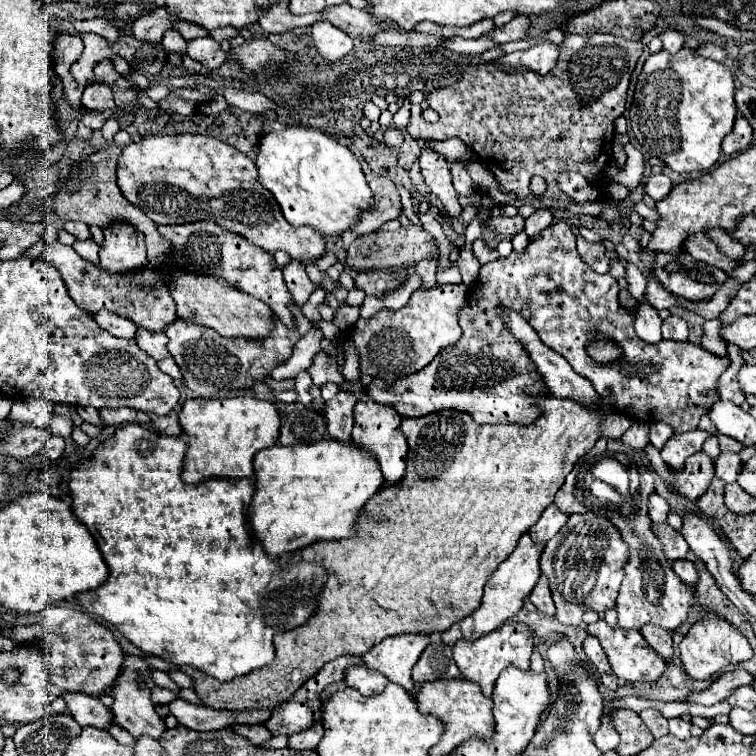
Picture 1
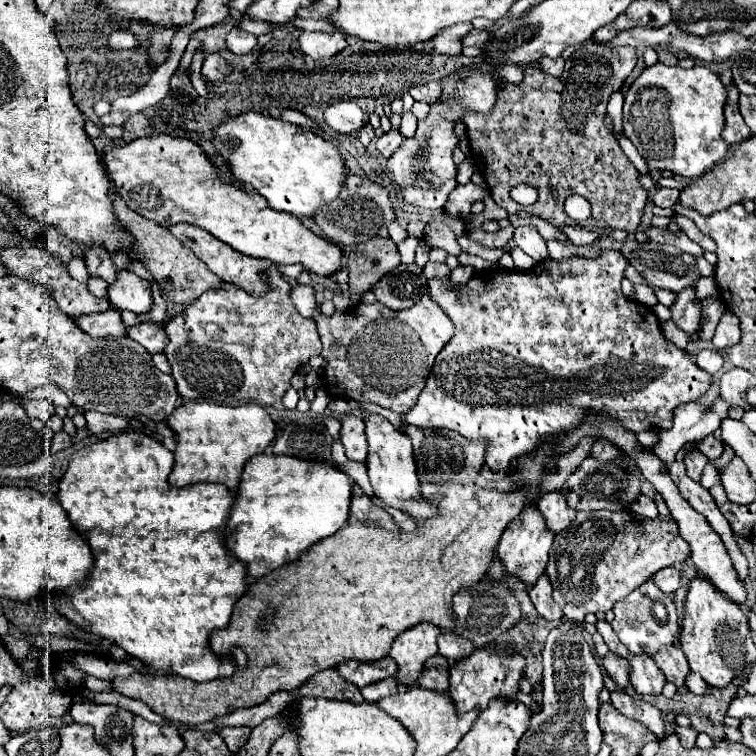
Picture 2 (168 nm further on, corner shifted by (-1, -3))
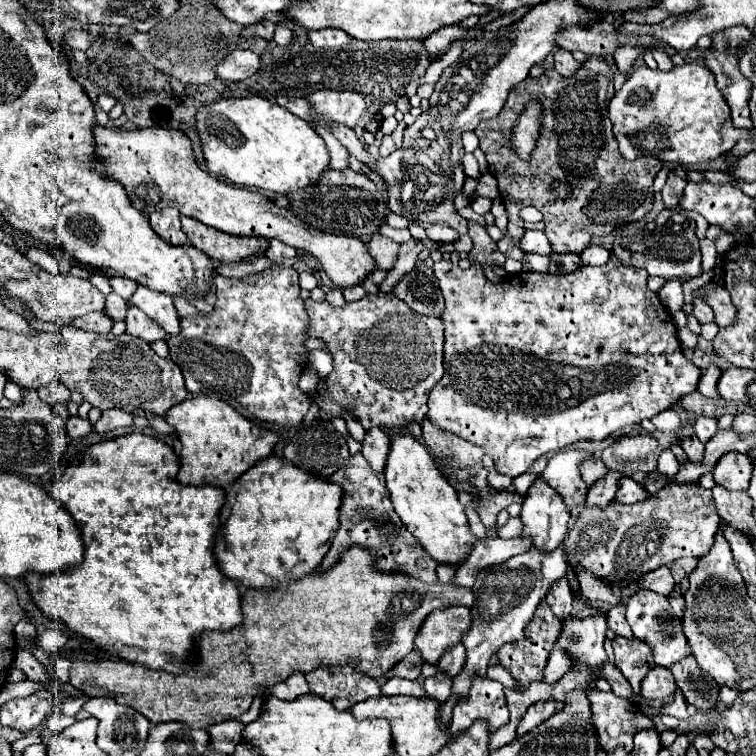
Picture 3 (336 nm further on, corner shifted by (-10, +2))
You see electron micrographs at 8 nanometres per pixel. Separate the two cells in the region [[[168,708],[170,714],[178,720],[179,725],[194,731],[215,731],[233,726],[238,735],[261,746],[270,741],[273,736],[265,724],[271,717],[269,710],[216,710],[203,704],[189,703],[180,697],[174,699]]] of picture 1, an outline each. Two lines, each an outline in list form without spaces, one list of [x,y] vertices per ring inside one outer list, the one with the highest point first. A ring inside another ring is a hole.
[[[178,697],[168,705],[179,725],[194,731],[215,731],[234,724],[255,725],[265,723],[271,717],[269,710],[229,711],[216,710],[203,704],[193,704]]]
[[[256,723],[255,725],[234,724],[233,729],[245,739],[251,740],[256,745],[265,745],[266,742],[272,739],[272,733],[266,728],[265,723]]]

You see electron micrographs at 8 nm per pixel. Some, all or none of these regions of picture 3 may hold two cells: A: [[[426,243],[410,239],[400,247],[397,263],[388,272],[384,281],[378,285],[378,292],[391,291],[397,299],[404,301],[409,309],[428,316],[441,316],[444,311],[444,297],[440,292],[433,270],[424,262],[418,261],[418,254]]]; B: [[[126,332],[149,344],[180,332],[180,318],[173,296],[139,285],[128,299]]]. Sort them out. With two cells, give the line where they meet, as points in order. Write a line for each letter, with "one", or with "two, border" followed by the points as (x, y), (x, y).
A: two, border (418, 261), (413, 268), (395, 283), (391, 290)
B: two, border (129, 305), (131, 304), (139, 308), (169, 335)

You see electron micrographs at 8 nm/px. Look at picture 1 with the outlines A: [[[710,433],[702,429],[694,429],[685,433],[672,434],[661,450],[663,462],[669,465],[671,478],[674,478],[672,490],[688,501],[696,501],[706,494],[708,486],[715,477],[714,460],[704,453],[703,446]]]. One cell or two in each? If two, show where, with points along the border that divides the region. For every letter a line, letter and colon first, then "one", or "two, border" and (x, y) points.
A: two, border (703, 450), (691, 454), (680, 467), (669, 468)

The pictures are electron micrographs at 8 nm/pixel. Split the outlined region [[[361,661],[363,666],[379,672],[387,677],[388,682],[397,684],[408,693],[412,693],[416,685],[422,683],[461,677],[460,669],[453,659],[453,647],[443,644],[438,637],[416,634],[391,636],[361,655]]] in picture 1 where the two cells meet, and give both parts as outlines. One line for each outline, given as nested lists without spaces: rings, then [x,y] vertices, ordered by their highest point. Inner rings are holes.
[[[416,634],[391,636],[361,655],[361,661],[363,666],[387,677],[388,682],[412,693],[416,684],[411,679],[411,669],[431,640],[432,637]]]
[[[432,637],[429,646],[422,651],[411,669],[414,684],[434,682],[438,679],[460,678],[460,669],[453,659],[453,647],[445,645],[438,637]]]

